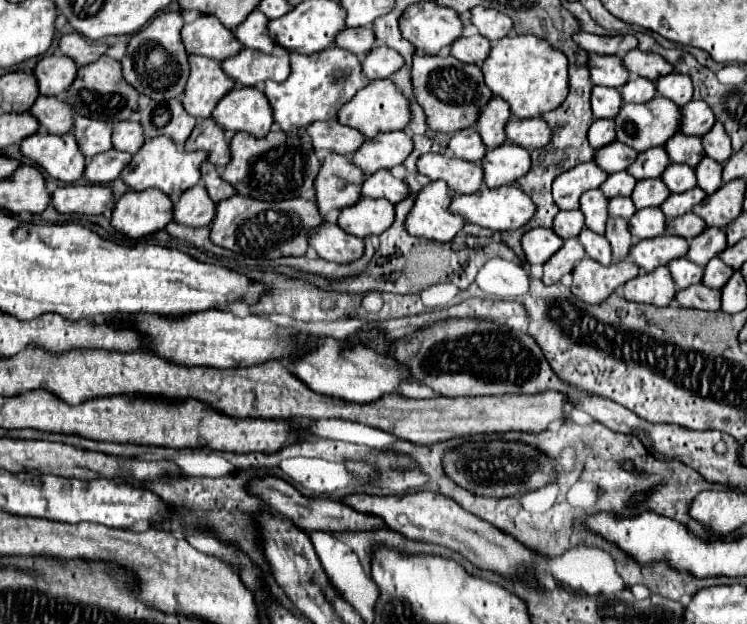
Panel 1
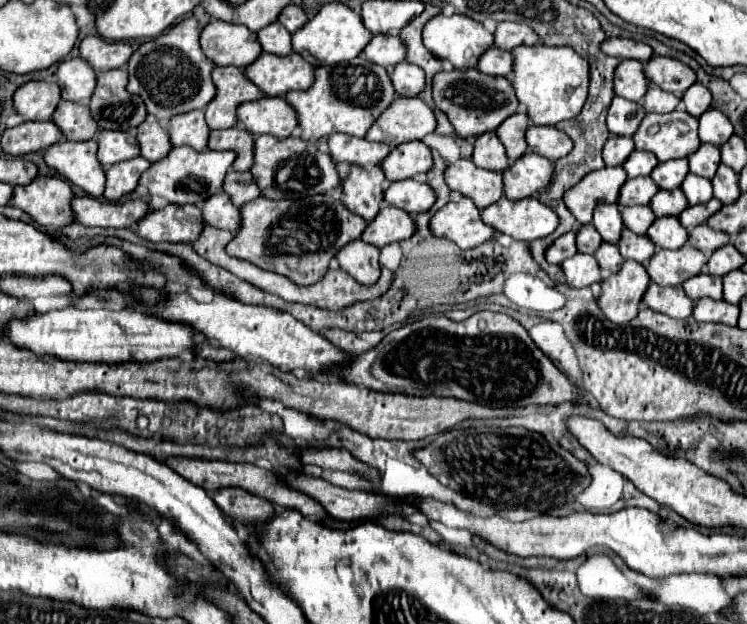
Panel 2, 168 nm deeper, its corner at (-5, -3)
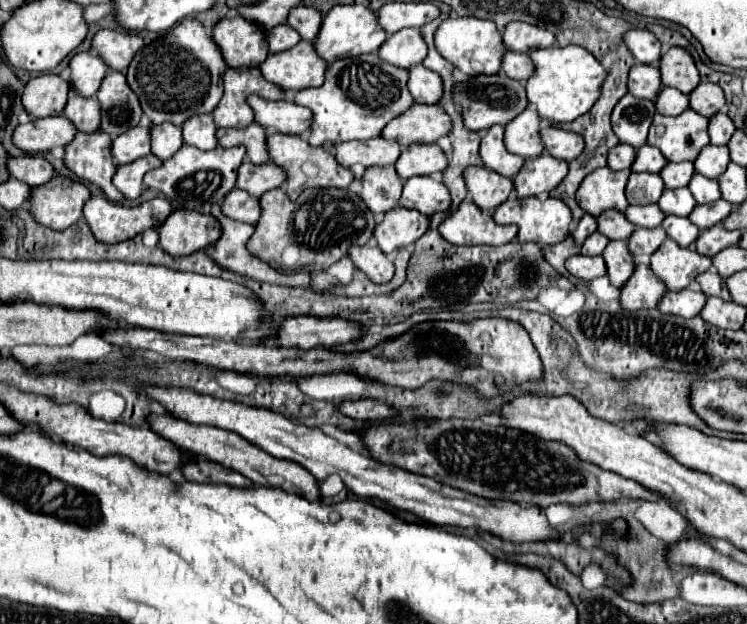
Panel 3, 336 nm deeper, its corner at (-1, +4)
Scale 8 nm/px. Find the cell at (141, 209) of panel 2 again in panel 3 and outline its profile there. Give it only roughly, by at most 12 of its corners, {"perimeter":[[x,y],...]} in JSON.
{"perimeter":[[90,197],[84,219],[102,243],[130,239],[170,215],[154,197],[126,207]]}

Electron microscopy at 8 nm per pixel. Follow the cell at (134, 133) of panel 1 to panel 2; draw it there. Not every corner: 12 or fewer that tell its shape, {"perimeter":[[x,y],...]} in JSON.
{"perimeter":[[160,122],[136,130],[142,156],[150,162],[172,150],[168,130]]}

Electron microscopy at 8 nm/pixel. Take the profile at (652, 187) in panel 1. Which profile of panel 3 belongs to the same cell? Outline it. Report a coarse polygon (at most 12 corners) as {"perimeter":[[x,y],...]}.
{"perimeter":[[688,187],[664,189],[658,207],[686,217],[696,207]]}

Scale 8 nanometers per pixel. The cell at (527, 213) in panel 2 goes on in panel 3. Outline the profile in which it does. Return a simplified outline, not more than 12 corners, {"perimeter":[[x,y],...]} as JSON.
{"perimeter":[[510,197],[496,223],[518,225],[518,241],[562,241],[572,221],[554,197]]}

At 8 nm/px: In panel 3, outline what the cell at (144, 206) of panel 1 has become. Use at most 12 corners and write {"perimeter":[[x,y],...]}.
{"perimeter":[[176,209],[156,227],[158,245],[174,257],[220,237],[212,215]]}

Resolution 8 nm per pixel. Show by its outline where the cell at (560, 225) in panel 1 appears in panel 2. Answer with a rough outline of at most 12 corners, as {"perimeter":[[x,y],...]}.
{"perimeter":[[592,224],[580,226],[578,252],[594,254],[602,244]]}

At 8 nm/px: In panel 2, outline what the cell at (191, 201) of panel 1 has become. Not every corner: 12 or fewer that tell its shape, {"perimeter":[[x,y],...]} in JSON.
{"perimeter":[[226,192],[204,202],[206,224],[230,232],[242,226],[240,208]]}

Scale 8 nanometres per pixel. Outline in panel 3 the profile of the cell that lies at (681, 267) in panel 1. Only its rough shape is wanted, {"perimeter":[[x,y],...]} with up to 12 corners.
{"perimeter":[[716,271],[700,273],[696,287],[704,295],[730,301],[724,279]]}

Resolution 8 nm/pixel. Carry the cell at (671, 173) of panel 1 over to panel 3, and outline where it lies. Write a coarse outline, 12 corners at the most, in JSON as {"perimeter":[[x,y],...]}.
{"perimeter":[[694,173],[688,189],[696,203],[720,199],[716,179]]}

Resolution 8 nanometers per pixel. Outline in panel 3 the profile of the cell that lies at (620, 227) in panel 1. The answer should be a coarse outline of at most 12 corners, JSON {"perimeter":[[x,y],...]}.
{"perimeter":[[634,229],[628,249],[634,257],[652,255],[666,231]]}

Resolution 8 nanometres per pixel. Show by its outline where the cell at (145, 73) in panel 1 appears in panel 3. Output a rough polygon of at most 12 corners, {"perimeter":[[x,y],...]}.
{"perimeter":[[196,19],[132,57],[154,125],[210,113],[226,61]]}

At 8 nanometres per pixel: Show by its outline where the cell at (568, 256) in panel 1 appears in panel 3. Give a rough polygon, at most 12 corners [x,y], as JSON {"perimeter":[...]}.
{"perimeter":[[572,255],[566,261],[570,275],[596,279],[606,273],[602,257]]}

